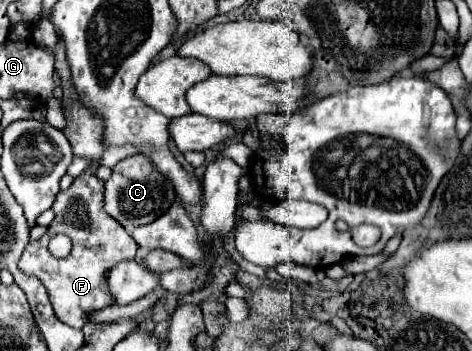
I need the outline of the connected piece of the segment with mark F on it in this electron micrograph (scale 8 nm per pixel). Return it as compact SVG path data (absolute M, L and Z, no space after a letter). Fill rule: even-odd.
M91 165L73 181L69 189L59 191L51 207L55 211L55 219L49 227L49 233L43 235L39 241L29 241L29 247L25 247L19 261L19 269L25 275L35 275L45 285L57 317L75 329L83 329L83 325L89 323L87 317L91 311L113 305L113 295L107 283L109 267L113 267L113 263L131 261L137 253L137 243L133 241L133 237L103 211L105 187L103 181L93 175L95 167L97 165ZM55 233L65 233L73 241L73 251L65 259L55 259L47 251L47 243Z

